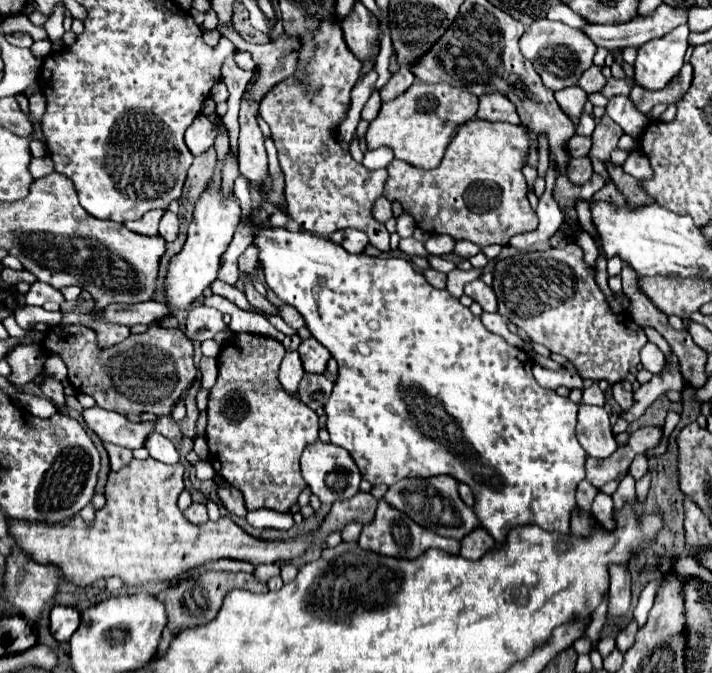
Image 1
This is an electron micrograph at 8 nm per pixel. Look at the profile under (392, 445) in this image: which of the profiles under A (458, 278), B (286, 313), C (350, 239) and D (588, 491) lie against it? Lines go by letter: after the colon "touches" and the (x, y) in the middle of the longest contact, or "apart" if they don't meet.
A: touches (451, 293)
B: touches (297, 310)
C: touches (344, 247)
D: touches (575, 493)

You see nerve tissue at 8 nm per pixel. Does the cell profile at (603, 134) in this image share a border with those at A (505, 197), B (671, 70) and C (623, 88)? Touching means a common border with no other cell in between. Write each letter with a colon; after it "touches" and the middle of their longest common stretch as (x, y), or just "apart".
A: apart
B: apart
C: apart

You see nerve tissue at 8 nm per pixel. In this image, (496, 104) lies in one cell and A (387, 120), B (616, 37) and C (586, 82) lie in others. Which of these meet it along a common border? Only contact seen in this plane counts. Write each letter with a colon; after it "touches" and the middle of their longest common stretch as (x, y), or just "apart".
A: touches (477, 106)
B: apart
C: apart

